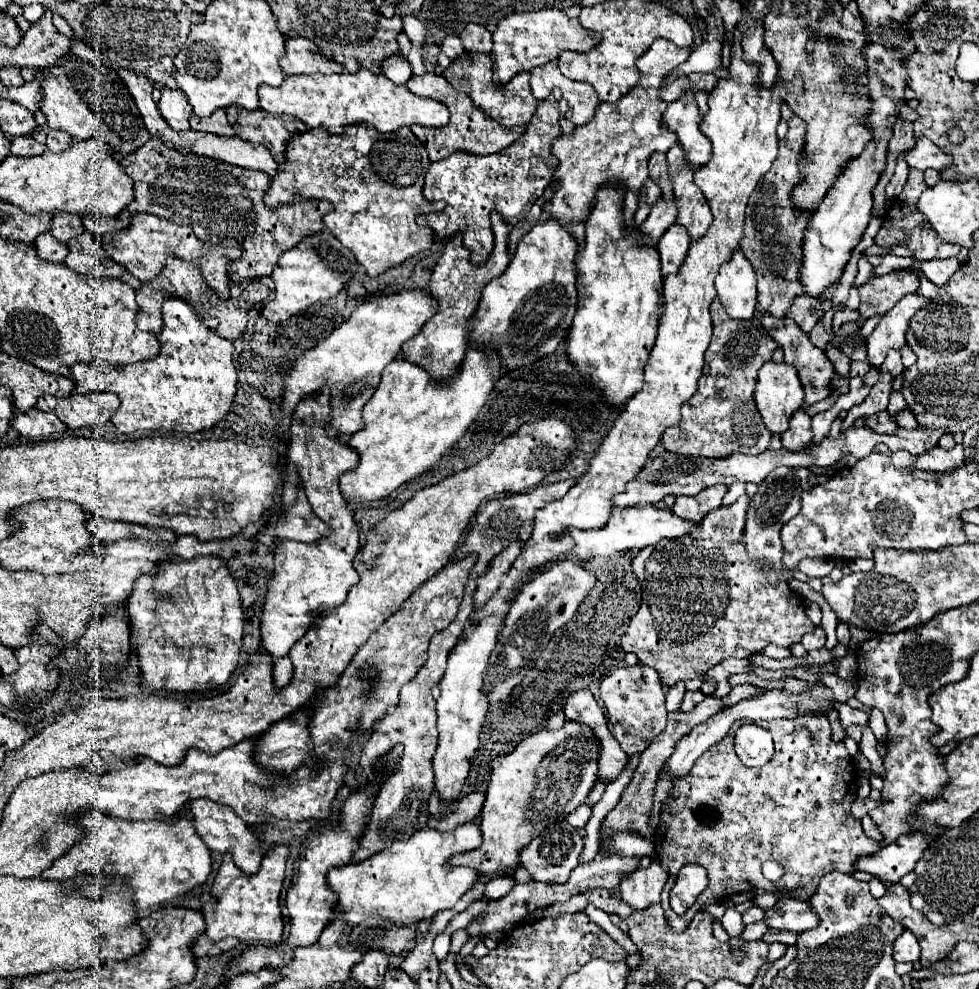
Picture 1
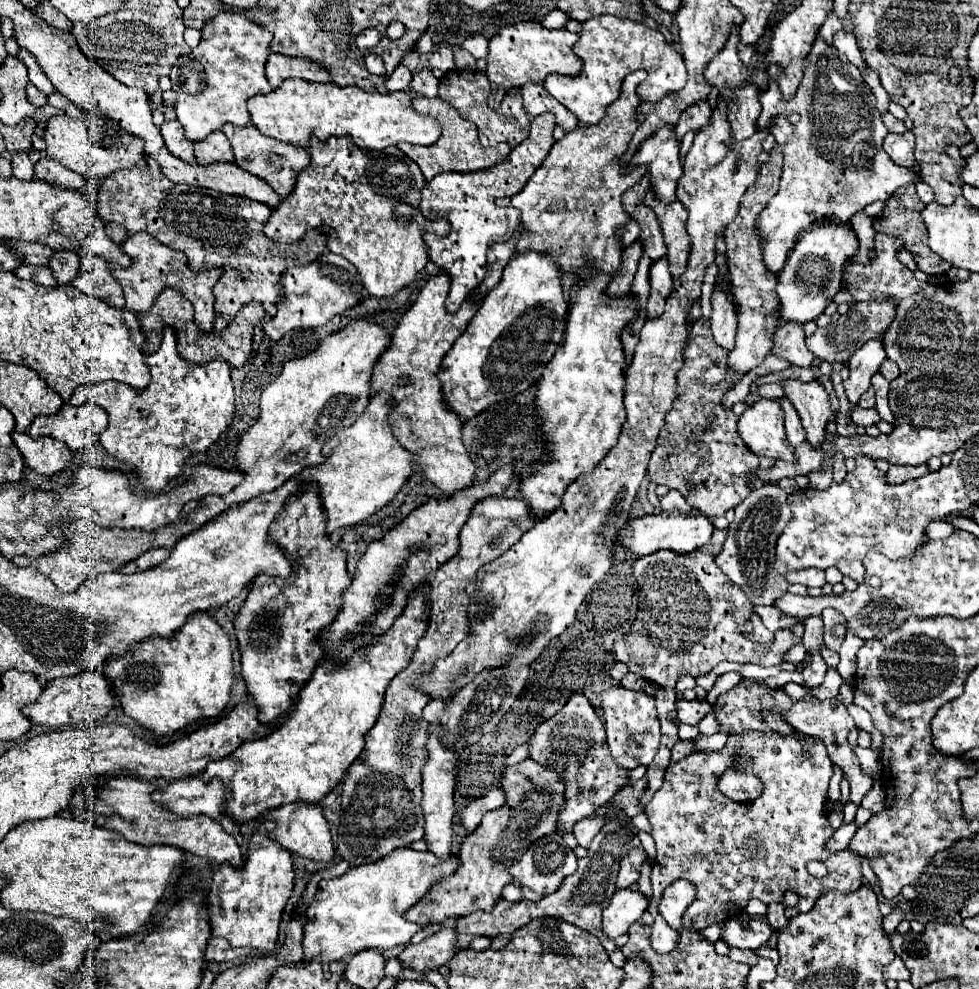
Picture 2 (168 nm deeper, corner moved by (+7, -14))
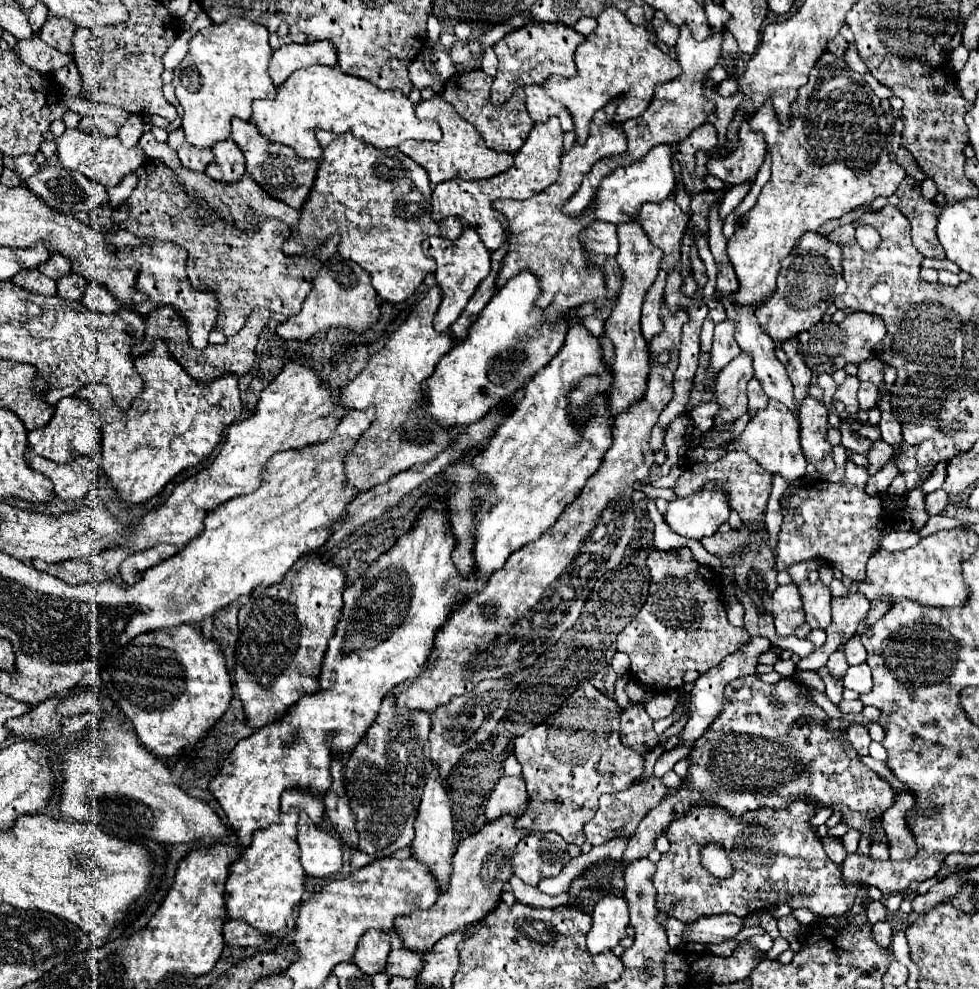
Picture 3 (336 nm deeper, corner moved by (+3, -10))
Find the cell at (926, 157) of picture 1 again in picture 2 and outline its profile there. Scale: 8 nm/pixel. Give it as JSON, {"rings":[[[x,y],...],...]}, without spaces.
{"rings":[[[820,37],[816,39],[810,55],[806,57],[804,77],[796,97],[786,103],[782,119],[774,119],[774,127],[770,127],[770,133],[774,135],[776,145],[782,149],[784,165],[778,193],[758,215],[756,231],[762,239],[764,265],[774,275],[782,271],[800,231],[806,231],[822,221],[846,223],[846,219],[850,219],[866,205],[890,199],[898,187],[918,183],[918,177],[910,169],[894,165],[882,149],[882,139],[888,135],[888,129],[880,119],[880,111],[876,109],[874,93],[866,85],[860,71],[846,59],[846,55],[842,55],[834,45],[824,43]]]}

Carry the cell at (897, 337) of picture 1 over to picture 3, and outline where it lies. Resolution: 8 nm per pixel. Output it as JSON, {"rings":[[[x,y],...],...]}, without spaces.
{"rings":[[[848,375],[846,381],[838,387],[838,391],[834,395],[836,399],[840,399],[846,405],[846,411],[852,417],[856,417],[856,413],[858,413],[858,399],[856,399],[858,389],[860,389],[860,379],[856,375]]]}

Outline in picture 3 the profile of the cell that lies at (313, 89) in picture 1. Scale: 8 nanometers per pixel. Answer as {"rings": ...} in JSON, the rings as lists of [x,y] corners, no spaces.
{"rings":[[[306,67],[294,71],[280,87],[278,95],[272,101],[254,101],[252,103],[252,119],[254,125],[266,133],[270,141],[284,143],[292,147],[300,157],[306,159],[322,159],[322,149],[315,137],[315,129],[324,129],[332,133],[346,133],[348,129],[354,133],[354,137],[378,147],[378,149],[388,149],[388,147],[398,147],[406,139],[418,139],[418,141],[440,141],[442,131],[438,123],[434,121],[420,121],[414,115],[414,105],[412,101],[402,93],[402,91],[382,91],[368,83],[366,79],[360,77],[350,77],[344,75],[336,67]]]}

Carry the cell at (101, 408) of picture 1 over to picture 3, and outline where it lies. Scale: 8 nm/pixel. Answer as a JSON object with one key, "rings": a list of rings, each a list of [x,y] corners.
{"rings":[[[64,397],[56,403],[56,413],[48,425],[28,433],[28,443],[38,455],[56,463],[66,463],[74,455],[92,455],[100,451],[100,427],[102,419],[94,413],[94,407],[88,401],[78,397]]]}

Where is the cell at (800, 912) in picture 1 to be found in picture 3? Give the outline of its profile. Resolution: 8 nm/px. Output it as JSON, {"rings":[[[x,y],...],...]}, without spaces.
{"rings":[[[712,915],[688,925],[688,941],[692,943],[724,943],[746,929],[744,919],[736,915]]]}

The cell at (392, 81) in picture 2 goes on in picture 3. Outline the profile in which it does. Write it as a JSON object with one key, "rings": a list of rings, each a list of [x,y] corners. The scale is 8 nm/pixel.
{"rings":[[[414,59],[414,61],[408,65],[408,77],[410,77],[410,81],[412,81],[412,85],[414,85],[416,89],[432,87],[436,93],[442,93],[444,83],[442,83],[436,75],[432,75],[430,71],[426,71],[422,59]]]}

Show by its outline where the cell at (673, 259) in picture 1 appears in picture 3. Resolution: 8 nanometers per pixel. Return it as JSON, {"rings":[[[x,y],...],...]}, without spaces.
{"rings":[[[660,269],[654,285],[650,287],[650,291],[646,293],[644,299],[644,307],[642,307],[642,335],[646,337],[646,341],[650,341],[650,337],[658,335],[662,331],[662,317],[660,317],[660,303],[662,303],[662,291],[666,285],[666,271]]]}

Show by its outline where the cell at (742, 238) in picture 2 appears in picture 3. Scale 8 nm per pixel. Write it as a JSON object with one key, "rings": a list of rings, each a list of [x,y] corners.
{"rings":[[[740,353],[718,373],[714,395],[722,409],[714,417],[716,427],[728,421],[736,421],[738,417],[744,415],[748,407],[746,385],[752,377],[754,377],[754,367],[752,367],[752,359],[748,353]]]}

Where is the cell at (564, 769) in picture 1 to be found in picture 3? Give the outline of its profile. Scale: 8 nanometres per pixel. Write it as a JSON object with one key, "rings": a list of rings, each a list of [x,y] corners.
{"rings":[[[502,815],[494,821],[488,821],[480,831],[466,837],[452,859],[452,877],[446,891],[440,893],[438,901],[430,909],[418,909],[414,915],[404,915],[396,919],[398,935],[402,939],[402,945],[416,951],[428,951],[434,947],[438,939],[448,935],[450,931],[458,931],[474,921],[482,921],[490,911],[494,911],[500,903],[500,893],[506,881],[514,875],[510,857],[514,855],[514,849],[520,839],[528,835],[526,829],[514,827],[516,817]]]}

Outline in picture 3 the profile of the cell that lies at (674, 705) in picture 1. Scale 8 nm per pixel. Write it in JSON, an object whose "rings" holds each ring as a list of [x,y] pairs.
{"rings":[[[654,775],[648,777],[642,783],[626,789],[626,791],[602,795],[596,815],[584,825],[586,841],[592,843],[592,845],[600,845],[600,843],[606,843],[606,841],[610,841],[614,837],[620,837],[620,835],[632,835],[634,829],[638,827],[638,823],[642,821],[642,817],[650,809],[654,809],[664,799],[664,795],[666,795],[666,785],[662,783],[660,777],[654,777]]]}

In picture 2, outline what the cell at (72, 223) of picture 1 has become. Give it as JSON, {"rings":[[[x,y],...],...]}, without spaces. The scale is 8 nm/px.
{"rings":[[[56,251],[48,267],[52,269],[52,275],[56,277],[58,285],[70,285],[80,271],[80,257],[72,251]]]}

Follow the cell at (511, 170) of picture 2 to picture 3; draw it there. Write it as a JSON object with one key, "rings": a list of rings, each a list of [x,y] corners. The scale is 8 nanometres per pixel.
{"rings":[[[550,117],[544,123],[534,123],[526,143],[514,153],[514,165],[508,171],[482,181],[452,179],[438,183],[432,191],[432,219],[442,221],[450,215],[456,215],[478,231],[480,239],[486,243],[486,247],[490,247],[490,251],[500,249],[502,243],[507,240],[506,229],[502,226],[502,222],[507,221],[501,213],[494,211],[492,201],[498,197],[526,199],[552,185],[558,179],[560,155],[562,155],[562,129],[558,119]]]}

